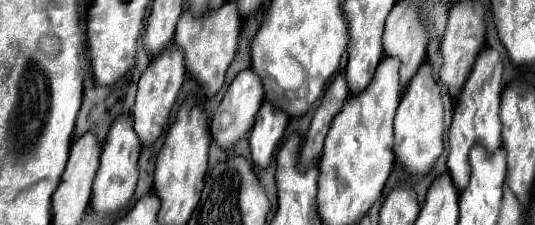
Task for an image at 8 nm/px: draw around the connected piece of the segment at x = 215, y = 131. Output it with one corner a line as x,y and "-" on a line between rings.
252,69
240,71
212,117
210,131
214,141
224,149
238,143
252,129
262,99
262,79

